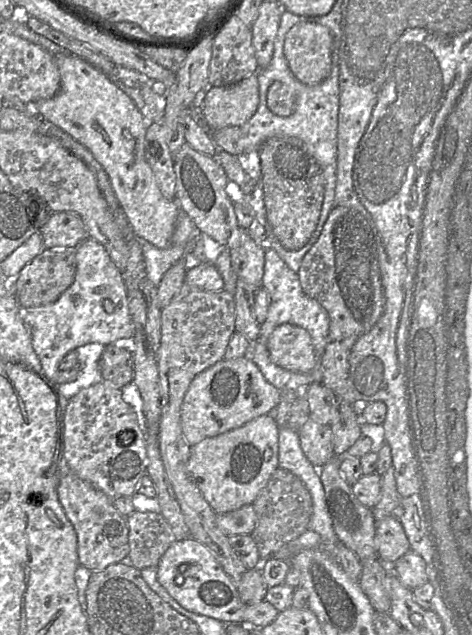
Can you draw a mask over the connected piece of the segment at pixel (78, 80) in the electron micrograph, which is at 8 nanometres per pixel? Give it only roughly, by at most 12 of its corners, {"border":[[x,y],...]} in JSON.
{"border":[[55,54],[30,102],[103,166],[134,235],[169,247],[181,210],[145,159],[148,121],[108,75]]}

